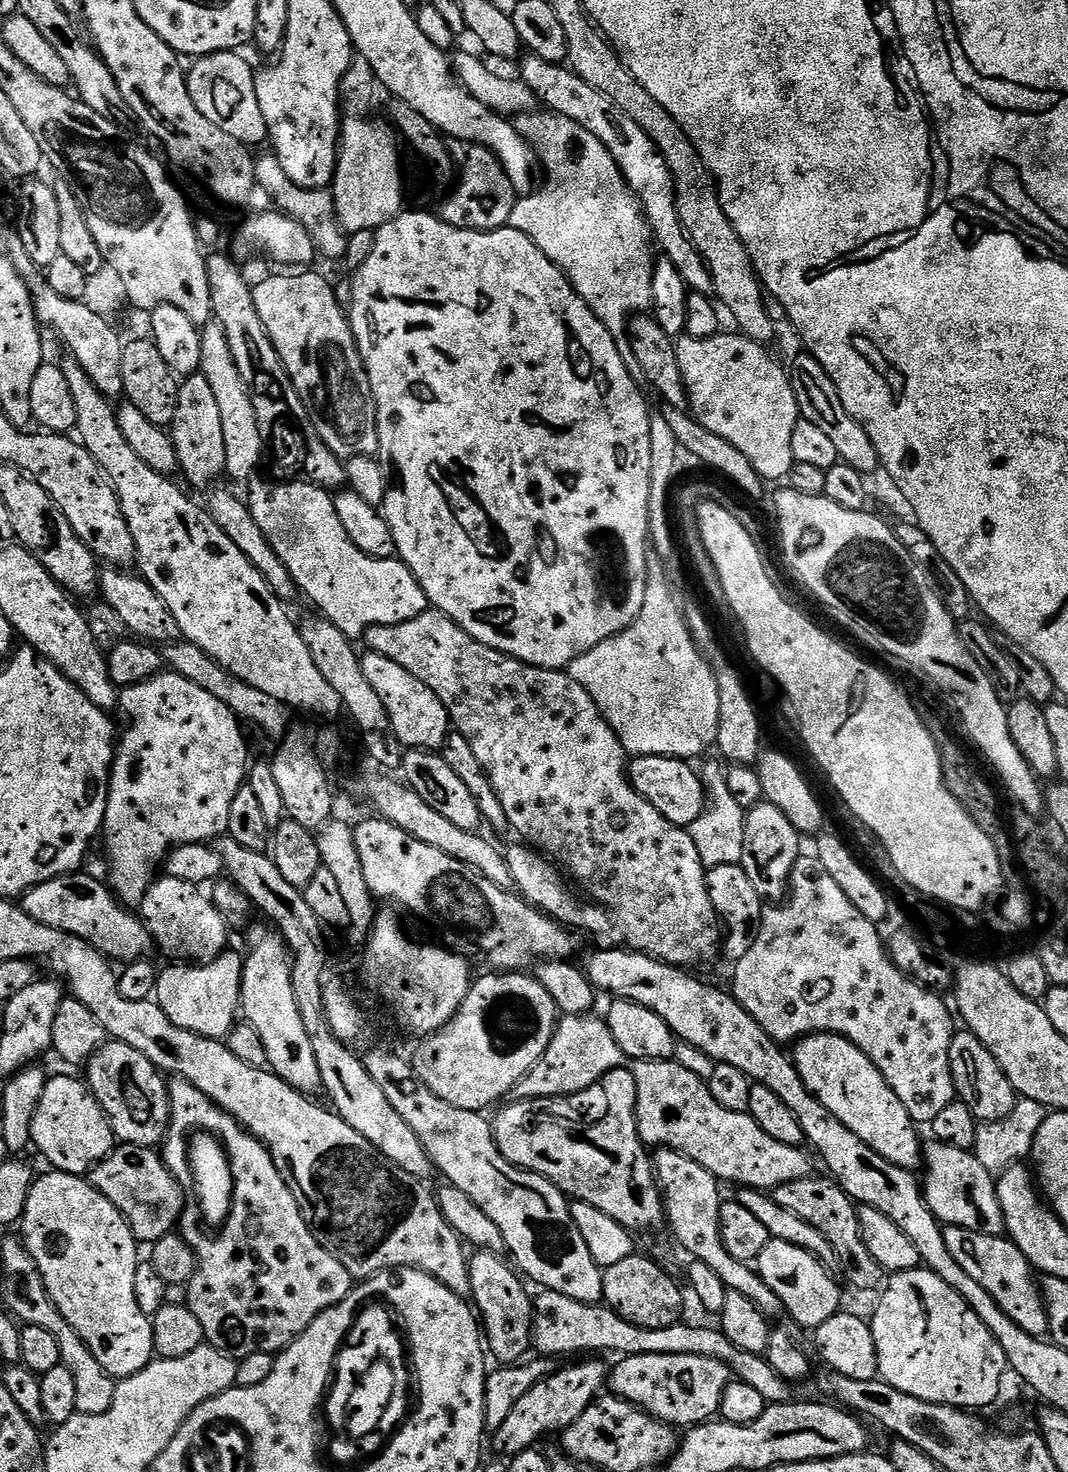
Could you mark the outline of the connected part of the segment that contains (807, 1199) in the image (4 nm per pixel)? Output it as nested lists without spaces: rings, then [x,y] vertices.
[[[819,1174],[803,1176],[797,1180],[778,1185],[776,1188],[771,1189],[772,1200],[778,1202],[778,1206],[786,1206],[786,1210],[790,1210],[790,1214],[798,1214],[798,1218],[802,1218],[802,1222],[810,1222],[810,1226],[814,1226],[814,1230],[818,1230],[822,1234],[822,1238],[826,1238],[826,1242],[830,1242],[830,1246],[836,1251],[836,1264],[839,1267],[844,1267],[845,1278],[858,1291],[868,1292],[871,1288],[876,1287],[876,1289],[879,1289],[886,1273],[884,1269],[878,1266],[878,1262],[874,1262],[874,1254],[870,1254],[870,1250],[866,1250],[866,1242],[862,1238],[862,1230],[858,1222],[858,1205],[856,1201],[851,1200],[835,1180],[821,1176]]]

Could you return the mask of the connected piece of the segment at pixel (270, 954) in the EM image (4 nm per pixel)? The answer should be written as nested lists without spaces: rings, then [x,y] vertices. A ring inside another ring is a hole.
[[[256,928],[252,932],[252,940],[256,945],[252,953],[244,956],[244,981],[240,987],[243,1019],[252,1024],[262,1037],[271,1071],[299,1092],[319,1093],[322,1085],[318,1061],[314,1059],[314,1050],[310,1047],[310,1034],[306,1026],[302,1026],[302,1014],[298,1014],[298,1002],[292,985],[292,954],[275,931]]]

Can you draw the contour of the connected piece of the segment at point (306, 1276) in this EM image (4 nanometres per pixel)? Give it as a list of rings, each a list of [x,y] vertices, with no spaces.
[[[172,1078],[167,1081],[167,1086],[170,1119],[158,1151],[177,1184],[192,1184],[192,1165],[188,1158],[189,1140],[193,1134],[201,1132],[209,1132],[224,1145],[224,1153],[228,1155],[232,1171],[230,1214],[217,1231],[221,1232],[213,1240],[210,1233],[203,1232],[208,1230],[202,1227],[199,1203],[185,1203],[180,1209],[178,1234],[196,1255],[196,1272],[187,1282],[188,1309],[202,1325],[205,1341],[228,1356],[239,1358],[259,1352],[279,1354],[293,1344],[320,1315],[352,1293],[354,1278],[348,1273],[346,1266],[342,1266],[342,1262],[338,1262],[338,1258],[334,1258],[334,1254],[327,1252],[318,1242],[290,1186],[286,1186],[282,1174],[278,1174],[278,1166],[274,1166],[274,1158],[267,1146],[231,1112],[219,1108],[206,1094],[202,1094],[202,1090],[194,1086],[194,1082]]]

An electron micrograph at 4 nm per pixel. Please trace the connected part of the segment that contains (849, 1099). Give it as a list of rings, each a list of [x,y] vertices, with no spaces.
[[[814,1032],[797,1039],[794,1047],[794,1063],[798,1074],[802,1074],[802,1082],[806,1082],[818,1102],[822,1102],[842,1126],[854,1130],[854,1134],[858,1134],[870,1150],[882,1154],[886,1162],[894,1162],[894,1166],[909,1170],[921,1167],[922,1144],[920,1148],[916,1121],[909,1116],[906,1106],[902,1106],[902,1098],[898,1098],[886,1078],[882,1078],[878,1066],[874,1066],[854,1042],[833,1032]]]

